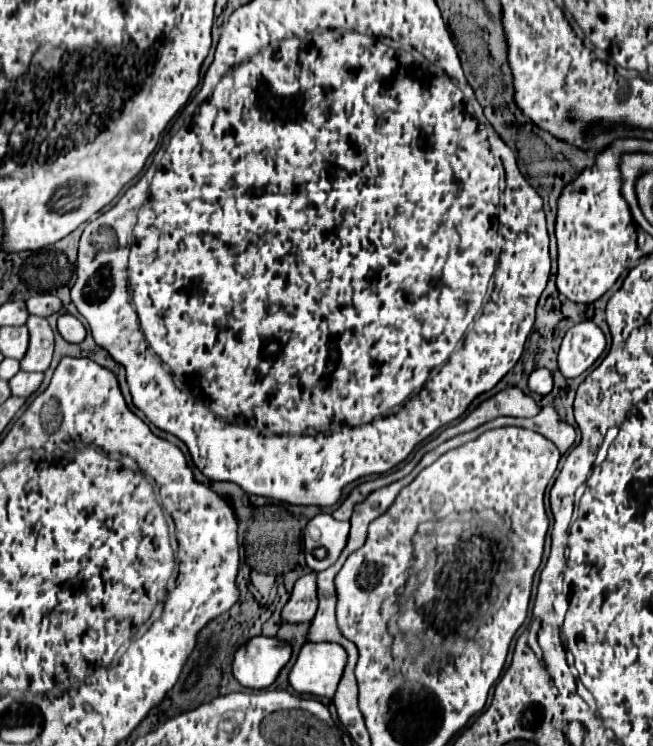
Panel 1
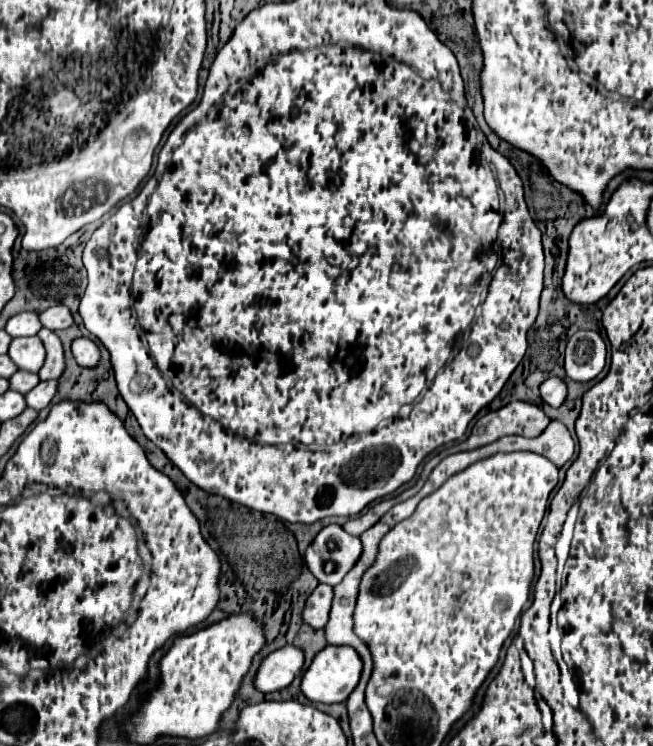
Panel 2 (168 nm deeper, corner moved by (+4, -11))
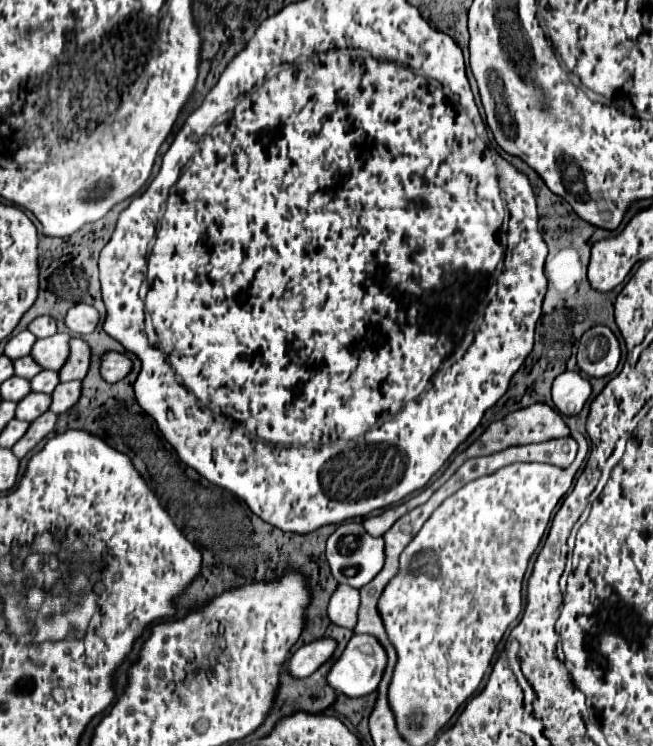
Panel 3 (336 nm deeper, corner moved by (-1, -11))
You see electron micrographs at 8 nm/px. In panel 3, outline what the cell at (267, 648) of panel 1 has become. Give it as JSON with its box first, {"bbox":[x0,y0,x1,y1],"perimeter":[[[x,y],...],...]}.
{"bbox":[285,637,337,677],"perimeter":[[[323,637],[317,639],[313,643],[307,643],[303,647],[299,647],[293,657],[285,663],[285,669],[293,675],[293,677],[309,677],[311,673],[315,673],[323,663],[327,663],[333,653],[337,649],[337,641]]]}

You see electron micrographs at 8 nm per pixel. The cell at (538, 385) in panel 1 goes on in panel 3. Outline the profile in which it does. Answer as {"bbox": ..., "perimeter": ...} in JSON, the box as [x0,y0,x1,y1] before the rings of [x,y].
{"bbox":[553,371,591,415],"perimeter":[[[577,371],[561,373],[553,383],[553,403],[563,415],[579,415],[591,395],[591,383]]]}

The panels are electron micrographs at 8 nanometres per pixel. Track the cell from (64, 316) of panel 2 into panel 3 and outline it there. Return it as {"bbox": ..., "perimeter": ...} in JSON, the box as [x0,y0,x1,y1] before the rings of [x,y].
{"bbox":[65,303,101,335],"perimeter":[[[79,303],[77,307],[69,309],[67,317],[65,317],[65,323],[67,327],[73,331],[73,335],[89,335],[97,329],[101,321],[101,315],[95,307],[91,305],[85,305],[85,303]]]}

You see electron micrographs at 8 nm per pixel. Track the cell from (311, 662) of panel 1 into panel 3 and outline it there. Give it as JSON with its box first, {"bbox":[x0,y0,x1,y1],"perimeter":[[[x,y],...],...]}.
{"bbox":[327,633,387,697],"perimeter":[[[359,633],[359,635],[351,637],[343,655],[331,667],[327,681],[337,693],[345,693],[347,697],[363,697],[363,695],[369,695],[377,689],[385,667],[387,667],[387,653],[385,653],[383,645],[373,635]]]}

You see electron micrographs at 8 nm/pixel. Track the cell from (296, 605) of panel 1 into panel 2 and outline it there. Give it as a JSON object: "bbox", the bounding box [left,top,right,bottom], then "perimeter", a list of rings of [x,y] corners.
{"bbox":[302,583,332,629],"perimeter":[[[320,583],[304,603],[302,621],[312,629],[322,629],[324,623],[328,621],[330,601],[332,601],[332,587]]]}

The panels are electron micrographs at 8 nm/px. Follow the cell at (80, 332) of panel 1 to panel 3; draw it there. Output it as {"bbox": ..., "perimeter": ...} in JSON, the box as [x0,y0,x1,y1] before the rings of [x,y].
{"bbox":[101,353,133,383],"perimeter":[[[105,353],[103,363],[101,363],[101,375],[105,377],[107,383],[117,383],[121,379],[125,379],[133,369],[133,363],[129,357],[121,355],[121,353]]]}

